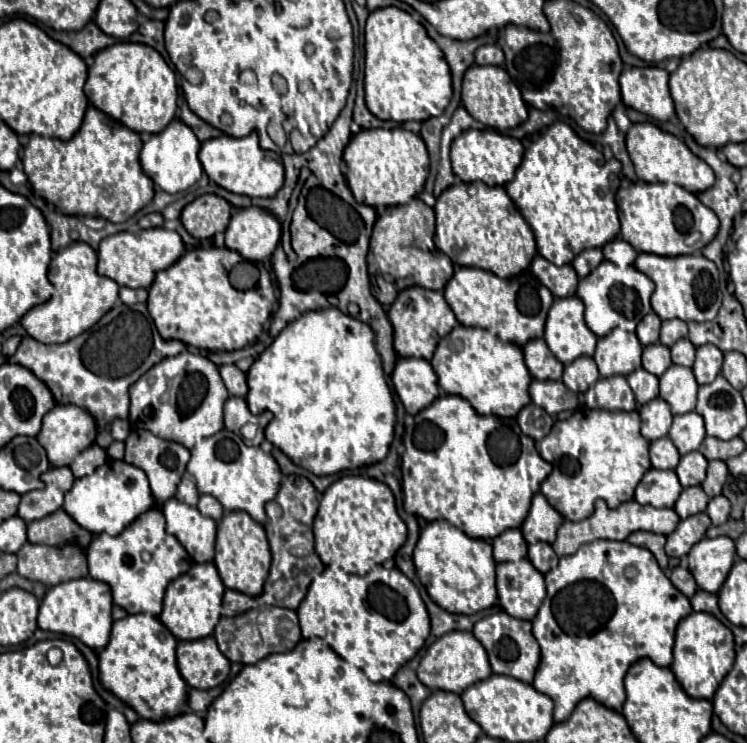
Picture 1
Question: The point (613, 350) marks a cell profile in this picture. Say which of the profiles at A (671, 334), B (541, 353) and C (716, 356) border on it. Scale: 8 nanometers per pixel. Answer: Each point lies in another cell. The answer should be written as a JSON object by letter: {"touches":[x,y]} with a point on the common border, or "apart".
{"A":"apart","B":"apart","C":"apart"}

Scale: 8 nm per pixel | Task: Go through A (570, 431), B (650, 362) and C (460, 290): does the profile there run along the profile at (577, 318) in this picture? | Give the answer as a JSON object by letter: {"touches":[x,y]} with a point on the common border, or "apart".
{"A":"apart","B":"apart","C":{"touches":[546,317]}}

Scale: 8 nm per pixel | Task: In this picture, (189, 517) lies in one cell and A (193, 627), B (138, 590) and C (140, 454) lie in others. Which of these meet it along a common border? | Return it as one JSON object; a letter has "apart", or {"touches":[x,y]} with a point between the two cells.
{"A":{"touches":[202,562]},"B":{"touches":[175,536]},"C":{"touches":[167,500]}}

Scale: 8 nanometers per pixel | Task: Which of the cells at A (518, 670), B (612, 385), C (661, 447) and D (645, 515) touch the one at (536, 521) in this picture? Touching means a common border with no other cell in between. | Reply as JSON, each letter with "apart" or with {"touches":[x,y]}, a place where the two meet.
{"A":"apart","B":"apart","C":"apart","D":{"touches":[556,531]}}

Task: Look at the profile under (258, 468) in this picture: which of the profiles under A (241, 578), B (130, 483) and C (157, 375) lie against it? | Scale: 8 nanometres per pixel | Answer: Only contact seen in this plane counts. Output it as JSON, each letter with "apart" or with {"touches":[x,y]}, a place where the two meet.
{"A":{"touches":[247,513]},"B":"apart","C":{"touches":[206,437]}}

